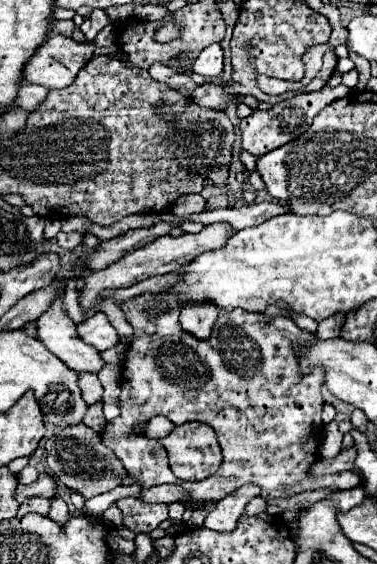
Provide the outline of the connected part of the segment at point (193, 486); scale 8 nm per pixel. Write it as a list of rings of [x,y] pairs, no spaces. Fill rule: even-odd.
[[[147,292],[143,296],[131,298],[121,304],[127,322],[135,328],[135,342],[129,346],[127,360],[123,362],[123,374],[121,374],[123,390],[119,394],[121,414],[119,418],[107,422],[105,430],[101,432],[103,444],[119,456],[125,470],[133,478],[137,478],[143,488],[151,488],[159,484],[179,484],[189,492],[189,496],[193,496],[193,500],[215,504],[247,482],[259,484],[263,490],[261,498],[265,500],[289,498],[299,492],[315,490],[323,486],[351,490],[361,484],[361,478],[355,472],[323,476],[321,480],[313,480],[307,472],[309,466],[317,460],[315,454],[321,442],[319,438],[323,436],[321,386],[323,386],[325,374],[321,372],[321,368],[313,368],[309,376],[301,376],[299,362],[293,354],[293,348],[295,348],[295,340],[297,340],[297,346],[303,346],[303,342],[315,340],[317,338],[315,334],[299,330],[297,324],[293,320],[285,320],[285,316],[271,318],[267,314],[261,316],[261,314],[251,314],[241,308],[235,308],[233,312],[219,312],[211,338],[197,342],[193,340],[193,336],[181,330],[179,312],[169,312],[169,316],[157,316],[157,320],[149,320],[149,316],[145,316],[145,300],[149,300],[149,296],[159,296],[159,294]],[[159,414],[167,416],[175,426],[185,424],[185,422],[209,424],[215,430],[219,438],[219,446],[223,450],[225,462],[221,464],[221,468],[213,476],[201,482],[177,480],[169,468],[165,448],[161,448],[161,442],[131,432],[135,424],[143,424]]]

